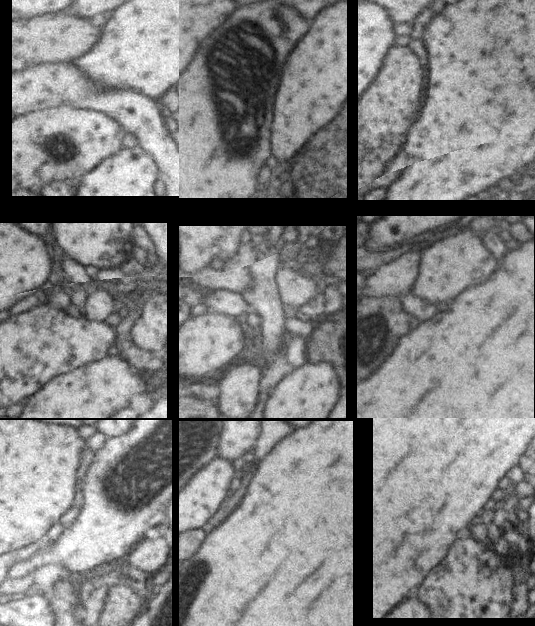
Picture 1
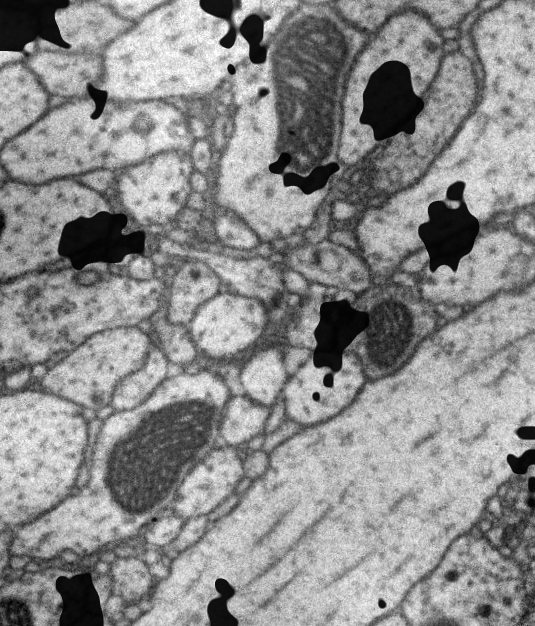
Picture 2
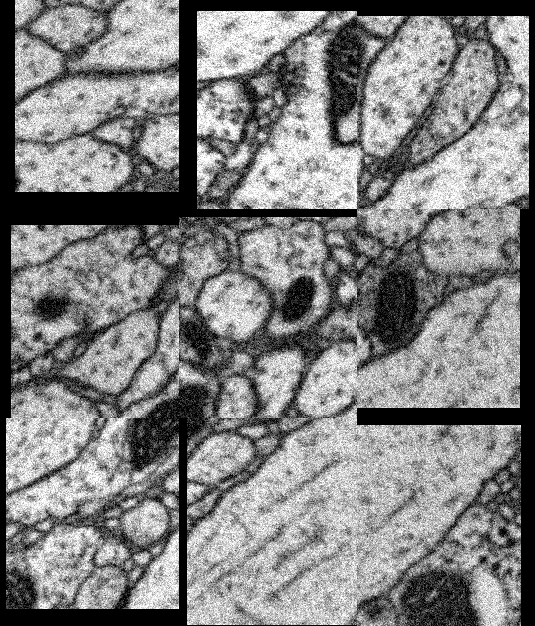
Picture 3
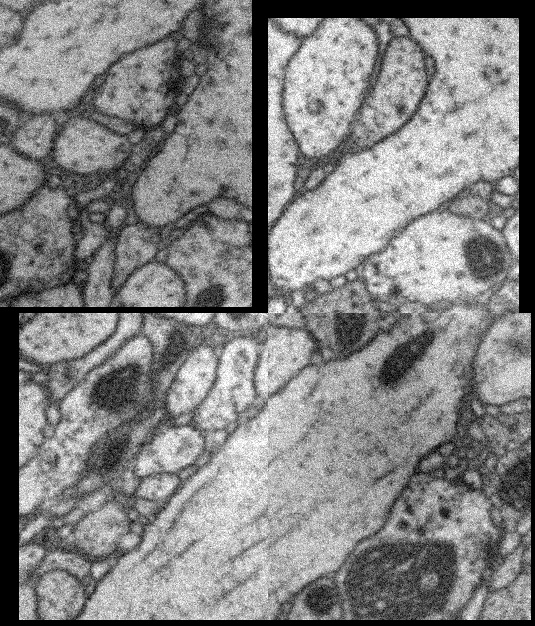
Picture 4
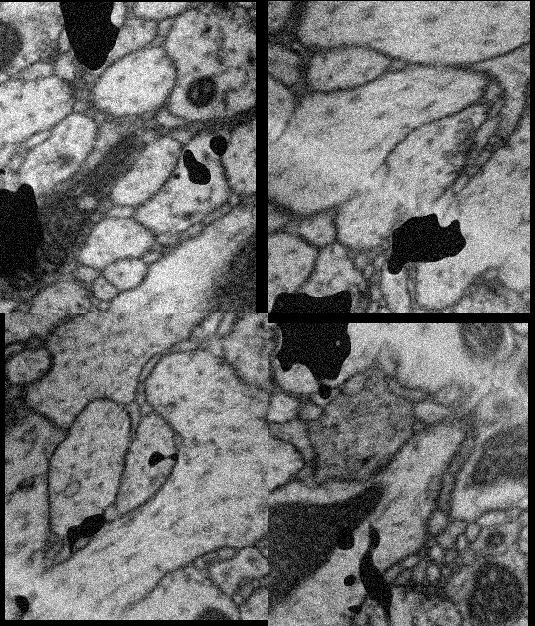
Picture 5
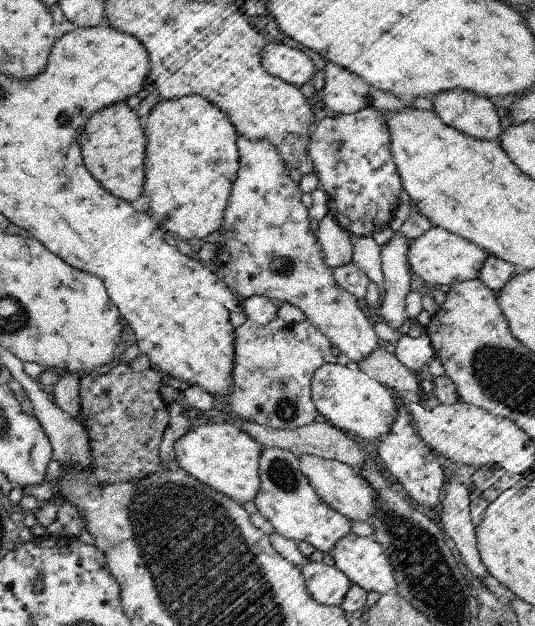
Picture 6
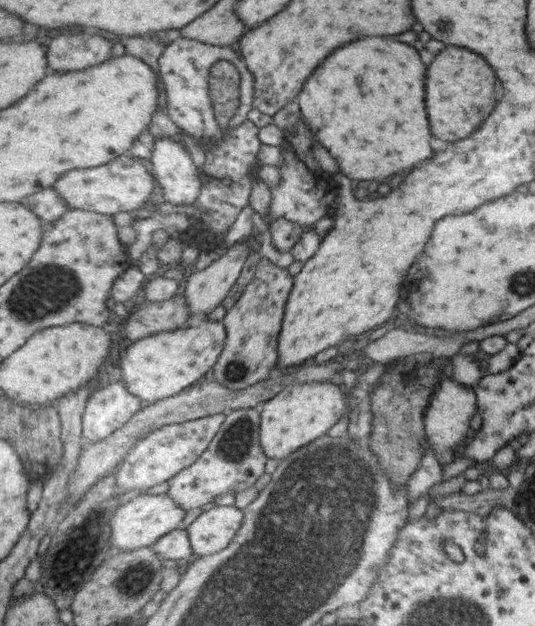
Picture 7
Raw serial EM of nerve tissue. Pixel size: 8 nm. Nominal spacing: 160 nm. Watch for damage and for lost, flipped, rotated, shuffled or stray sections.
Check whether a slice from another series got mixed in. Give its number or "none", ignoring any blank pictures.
none

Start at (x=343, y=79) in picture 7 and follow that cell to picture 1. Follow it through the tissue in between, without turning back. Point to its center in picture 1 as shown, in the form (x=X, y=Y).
(x=338, y=53)

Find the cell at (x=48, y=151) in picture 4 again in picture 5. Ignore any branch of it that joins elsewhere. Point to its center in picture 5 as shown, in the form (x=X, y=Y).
(x=321, y=229)

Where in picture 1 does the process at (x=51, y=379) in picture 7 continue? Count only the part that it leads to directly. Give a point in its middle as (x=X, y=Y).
(x=75, y=405)

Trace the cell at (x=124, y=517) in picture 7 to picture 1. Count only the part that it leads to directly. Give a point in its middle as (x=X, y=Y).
(x=202, y=497)

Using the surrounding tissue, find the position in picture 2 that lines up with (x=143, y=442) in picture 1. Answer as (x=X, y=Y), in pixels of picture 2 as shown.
(x=167, y=422)

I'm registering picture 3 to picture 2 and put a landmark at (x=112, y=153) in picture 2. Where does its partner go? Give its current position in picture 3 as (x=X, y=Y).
(x=140, y=105)

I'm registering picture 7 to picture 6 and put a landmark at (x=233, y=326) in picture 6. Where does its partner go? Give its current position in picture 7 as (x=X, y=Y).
(x=304, y=275)

